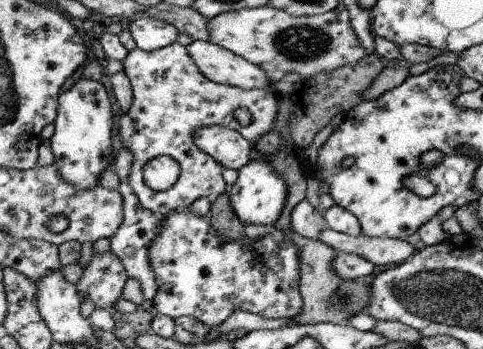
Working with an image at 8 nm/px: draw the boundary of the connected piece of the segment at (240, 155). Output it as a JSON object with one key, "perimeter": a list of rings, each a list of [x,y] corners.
{"perimeter":[[[200,127],[194,131],[194,145],[212,157],[223,169],[236,170],[253,158],[252,143],[228,127]]]}

